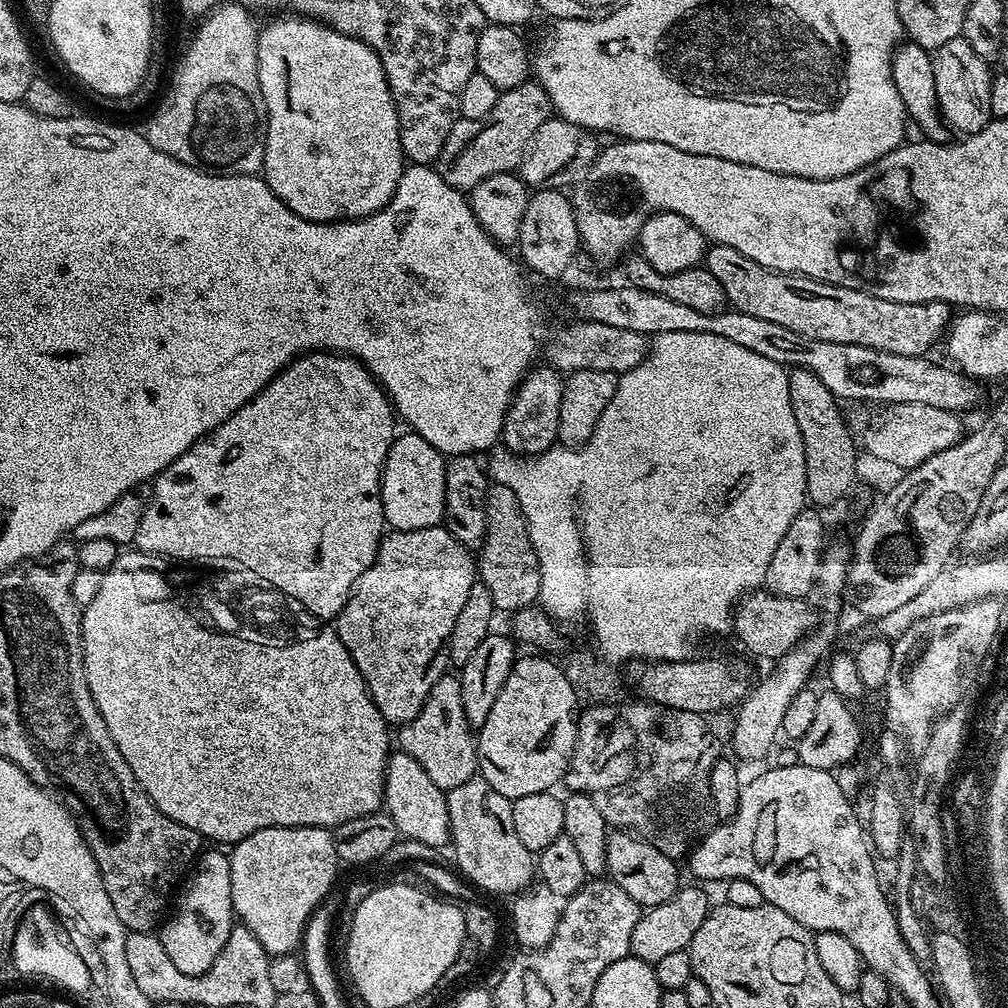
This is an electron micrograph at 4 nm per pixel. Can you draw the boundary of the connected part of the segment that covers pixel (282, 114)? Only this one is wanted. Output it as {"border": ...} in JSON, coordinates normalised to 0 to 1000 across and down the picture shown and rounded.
{"border":[[[282,18],[256,32],[256,81],[262,98],[260,178],[292,212],[313,222],[358,218],[381,206],[401,172],[397,122],[375,54],[365,44],[309,18]]]}

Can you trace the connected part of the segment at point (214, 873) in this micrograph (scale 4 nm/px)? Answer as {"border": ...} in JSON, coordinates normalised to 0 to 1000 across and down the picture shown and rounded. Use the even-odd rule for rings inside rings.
{"border":[[[205,845],[195,852],[189,866],[190,874],[189,869],[186,874],[187,882],[178,886],[179,894],[178,889],[174,894],[175,906],[162,914],[157,925],[165,946],[169,946],[169,954],[173,954],[181,966],[189,968],[204,966],[208,958],[212,958],[232,920],[226,849],[218,845]]]}

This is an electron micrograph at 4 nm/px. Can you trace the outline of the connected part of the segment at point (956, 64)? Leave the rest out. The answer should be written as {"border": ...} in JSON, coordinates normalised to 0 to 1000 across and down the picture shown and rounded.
{"border":[[[954,38],[938,42],[938,46],[928,49],[925,56],[927,81],[934,112],[938,120],[947,130],[949,127],[952,133],[972,131],[985,118],[982,109],[985,72],[980,71],[980,67],[982,67],[981,61],[972,58],[962,46],[962,42]]]}

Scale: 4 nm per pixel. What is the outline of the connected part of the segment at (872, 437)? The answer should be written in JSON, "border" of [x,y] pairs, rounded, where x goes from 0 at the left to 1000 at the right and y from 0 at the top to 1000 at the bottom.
{"border":[[[882,401],[869,417],[866,425],[857,429],[855,444],[865,452],[877,456],[878,461],[888,462],[893,466],[909,464],[919,454],[923,454],[946,442],[954,436],[952,429],[953,414],[946,409],[931,407],[931,403],[922,401]]]}

